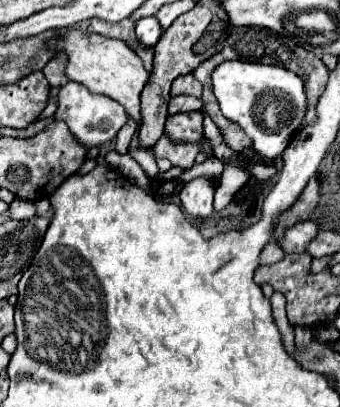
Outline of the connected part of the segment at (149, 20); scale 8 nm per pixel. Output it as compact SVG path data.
M144 17L140 21L136 21L136 37L140 39L142 45L146 47L154 47L160 41L162 29L160 23L156 21L156 17Z

